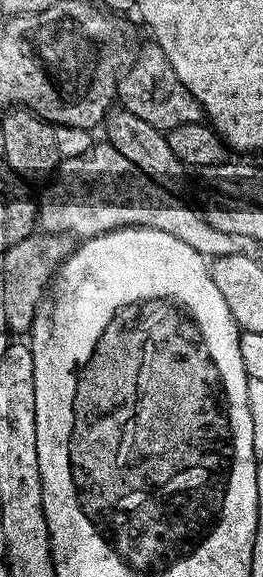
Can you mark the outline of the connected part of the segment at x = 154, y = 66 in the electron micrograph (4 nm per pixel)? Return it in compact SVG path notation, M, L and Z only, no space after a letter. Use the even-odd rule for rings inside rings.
M156 44L143 45L139 49L136 60L118 80L117 101L121 109L132 112L140 120L152 124L163 132L172 128L180 128L180 124L196 124L203 121L202 105L194 99L192 92L180 84L176 72L172 72L172 64L168 64L168 56Z

